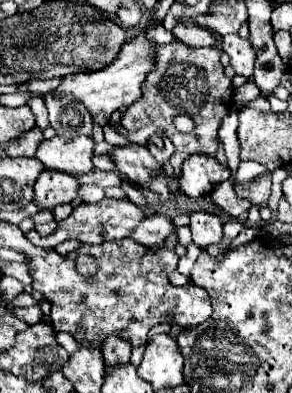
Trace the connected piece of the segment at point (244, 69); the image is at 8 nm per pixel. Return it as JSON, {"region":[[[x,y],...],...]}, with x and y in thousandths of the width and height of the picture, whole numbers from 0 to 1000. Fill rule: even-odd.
{"region":[[[815,84],[774,89],[760,99],[760,130],[781,135],[788,165],[801,170],[808,191],[836,191],[842,201],[863,196],[877,135],[863,135],[863,120],[856,120],[849,99],[829,99]]]}

